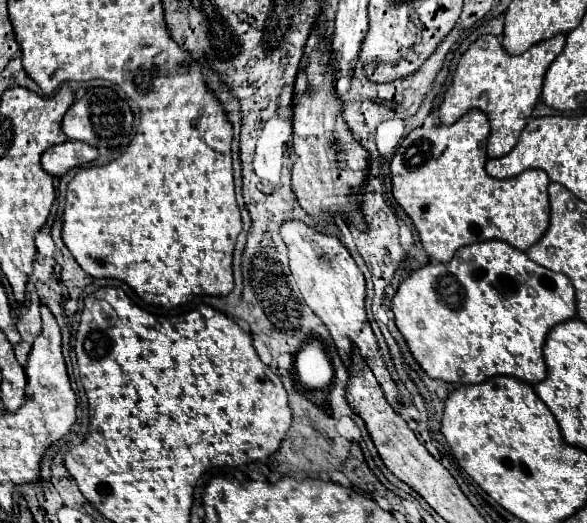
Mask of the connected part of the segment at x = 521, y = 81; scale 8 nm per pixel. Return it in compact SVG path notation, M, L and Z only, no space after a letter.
M494 35L478 37L470 49L460 57L458 67L452 77L452 85L444 93L444 101L438 109L440 121L444 125L456 123L466 111L480 109L490 121L488 137L488 157L496 159L506 155L518 143L518 137L526 125L526 119L532 115L532 109L542 93L542 81L550 63L564 49L566 35L556 35L548 41L532 45L522 55L508 55L502 49L502 43Z

